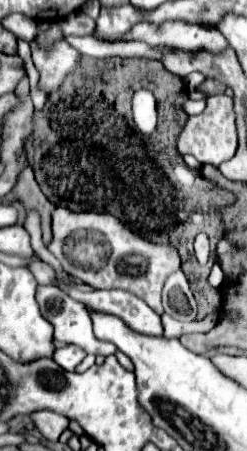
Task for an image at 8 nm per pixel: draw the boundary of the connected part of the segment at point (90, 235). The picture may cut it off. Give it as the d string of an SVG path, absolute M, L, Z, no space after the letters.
M57 206L51 212L53 240L47 250L61 262L69 276L93 288L123 288L145 300L155 312L163 312L161 288L173 270L181 266L179 254L173 246L153 244L139 234L133 234L123 222L117 222L111 214L97 212L71 212Z

